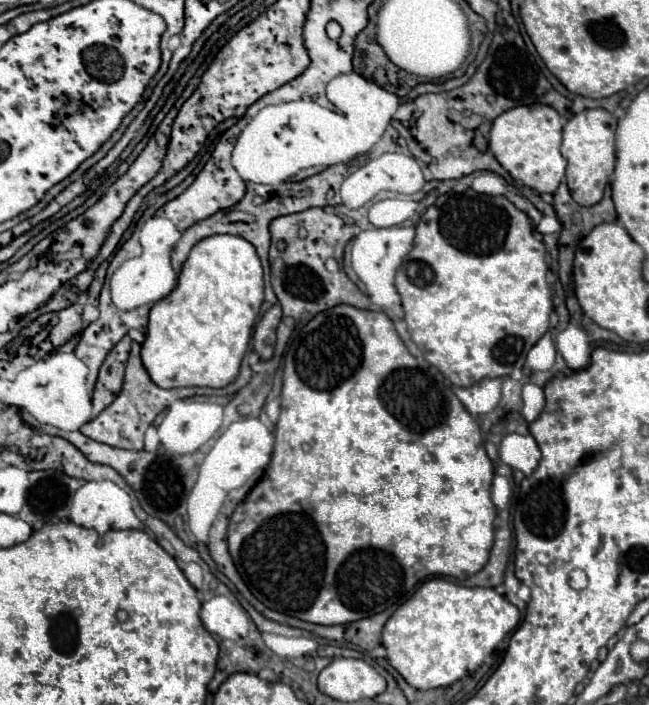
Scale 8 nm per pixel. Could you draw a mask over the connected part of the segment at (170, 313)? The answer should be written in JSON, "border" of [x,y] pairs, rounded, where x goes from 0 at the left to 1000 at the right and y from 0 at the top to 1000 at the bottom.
{"border":[[[336,332],[299,346],[280,374],[274,406],[231,440],[219,511],[234,542],[247,550],[345,550],[361,542],[404,426],[404,377],[382,340]]]}

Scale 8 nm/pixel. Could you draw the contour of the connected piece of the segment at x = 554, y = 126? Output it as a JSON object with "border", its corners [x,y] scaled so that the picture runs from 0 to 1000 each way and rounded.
{"border":[[[820,148],[786,153],[758,173],[752,211],[792,255],[801,255],[807,264],[832,275],[851,275],[867,257],[872,244],[872,227],[863,218],[866,199],[869,179],[863,162],[847,150]]]}

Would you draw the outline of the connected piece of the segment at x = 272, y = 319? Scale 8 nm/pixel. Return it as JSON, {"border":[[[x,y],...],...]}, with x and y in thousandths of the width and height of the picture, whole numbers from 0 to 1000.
{"border":[[[422,431],[398,457],[391,477],[388,477],[388,494],[391,499],[401,502],[404,511],[416,511],[422,502],[422,491],[425,491],[425,465],[431,460],[435,451],[435,440],[431,431]]]}

